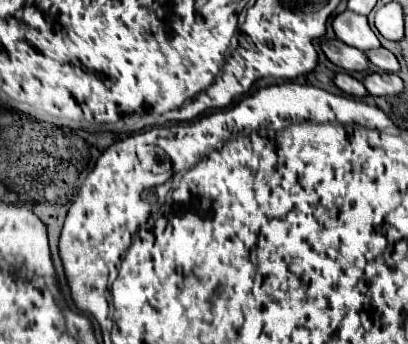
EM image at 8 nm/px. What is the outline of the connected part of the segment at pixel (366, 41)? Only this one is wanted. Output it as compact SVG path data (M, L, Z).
M345 10L345 12L341 12L333 18L333 30L335 30L339 40L343 40L345 44L349 44L353 48L359 48L363 52L381 46L379 38L369 28L367 16L355 14L351 10Z

